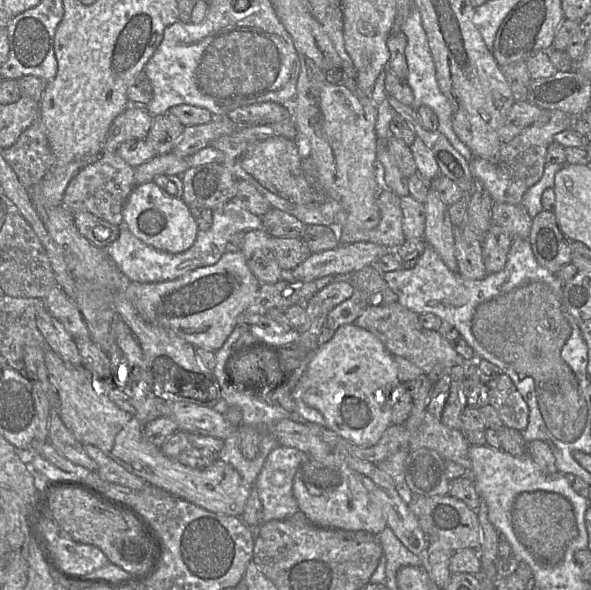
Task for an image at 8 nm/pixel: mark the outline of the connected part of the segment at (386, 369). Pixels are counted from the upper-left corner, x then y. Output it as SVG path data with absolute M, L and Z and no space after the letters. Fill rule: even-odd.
M350 323L340 326L328 342L316 348L295 388L306 405L324 416L328 428L360 447L370 447L392 425L391 394L399 383L398 364L380 339L370 331Z

